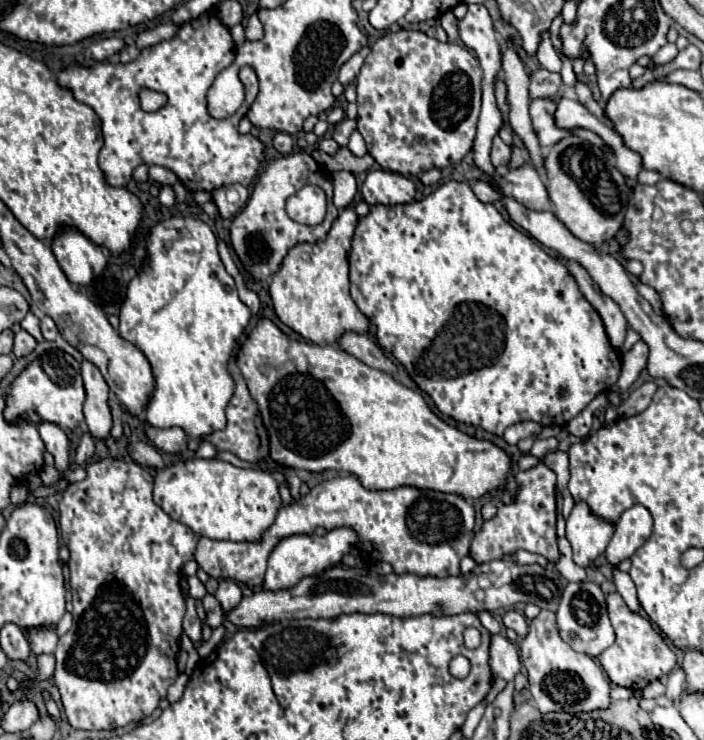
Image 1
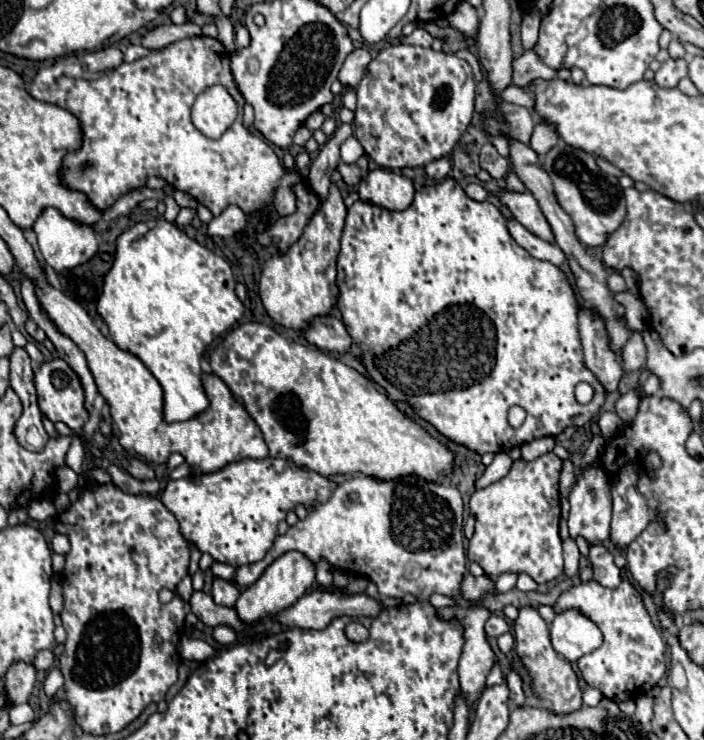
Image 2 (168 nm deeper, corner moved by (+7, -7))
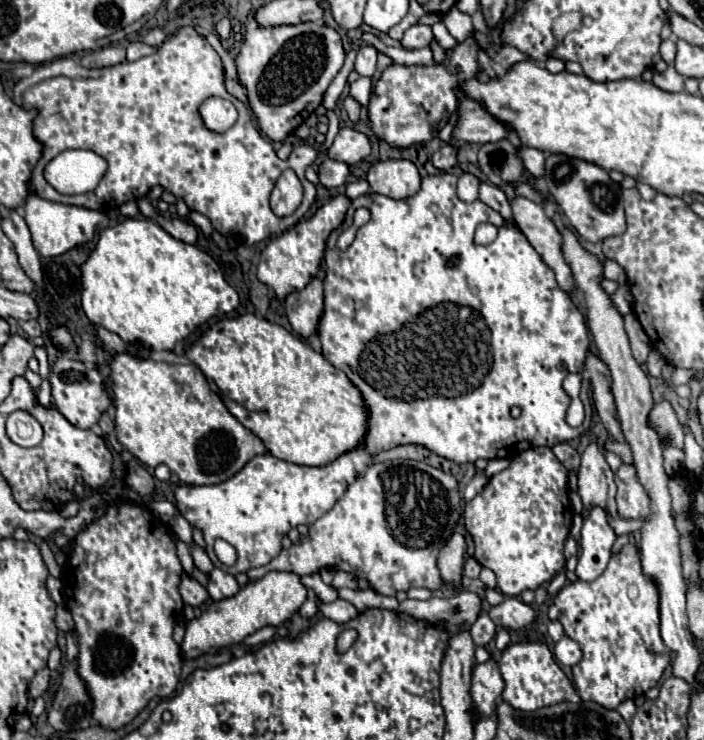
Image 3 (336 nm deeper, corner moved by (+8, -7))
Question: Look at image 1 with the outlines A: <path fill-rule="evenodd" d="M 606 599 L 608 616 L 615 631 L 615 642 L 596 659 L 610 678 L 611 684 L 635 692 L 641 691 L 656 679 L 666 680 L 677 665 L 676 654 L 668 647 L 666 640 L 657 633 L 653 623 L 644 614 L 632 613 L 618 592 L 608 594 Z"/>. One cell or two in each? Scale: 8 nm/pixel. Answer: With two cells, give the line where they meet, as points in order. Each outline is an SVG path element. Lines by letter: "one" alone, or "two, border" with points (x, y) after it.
A: one

